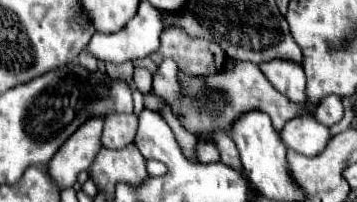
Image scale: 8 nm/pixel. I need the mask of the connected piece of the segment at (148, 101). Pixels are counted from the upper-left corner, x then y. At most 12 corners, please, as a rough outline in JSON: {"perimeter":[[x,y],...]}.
{"perimeter":[[155,91],[145,93],[145,107],[161,113],[165,105],[169,105]]}

